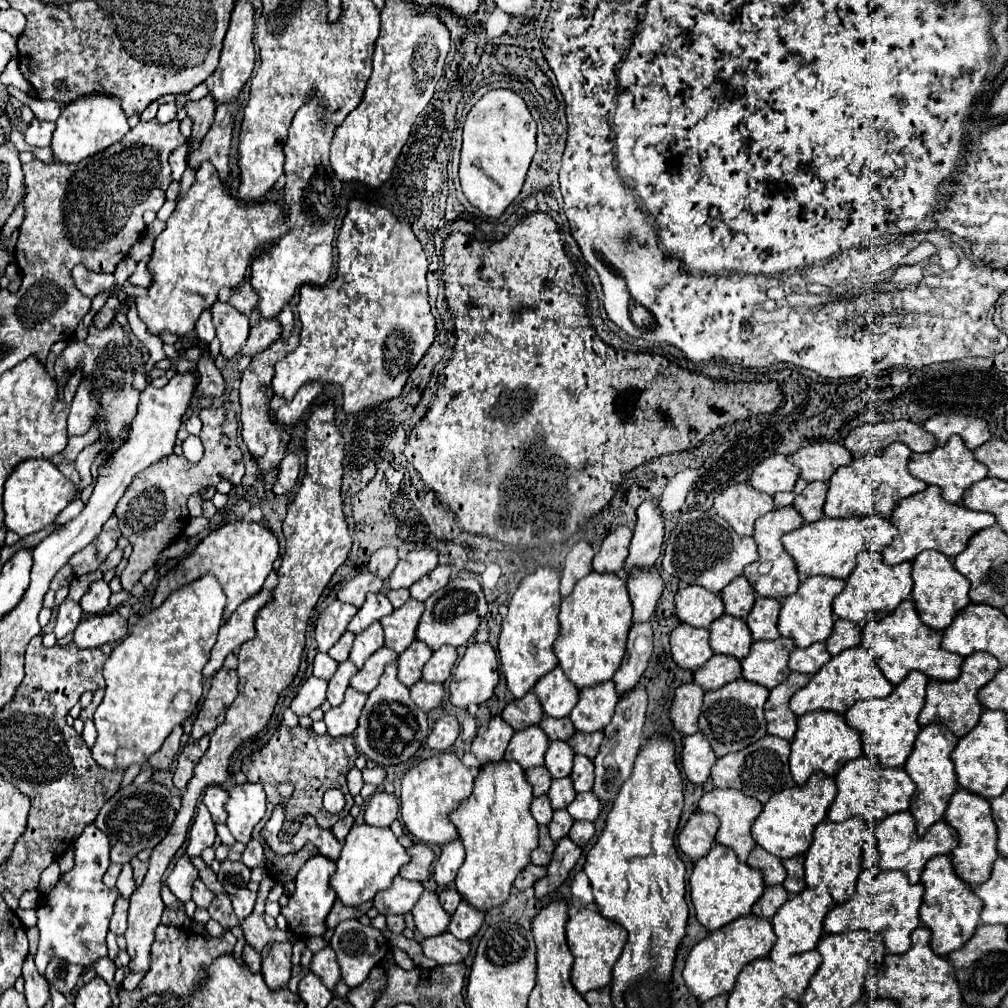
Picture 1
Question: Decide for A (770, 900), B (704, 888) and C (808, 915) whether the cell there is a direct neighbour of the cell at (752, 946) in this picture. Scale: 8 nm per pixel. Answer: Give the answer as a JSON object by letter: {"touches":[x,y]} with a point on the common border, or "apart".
{"A":{"touches":[759,917]},"B":{"touches":[729,923]},"C":{"touches":[774,933]}}

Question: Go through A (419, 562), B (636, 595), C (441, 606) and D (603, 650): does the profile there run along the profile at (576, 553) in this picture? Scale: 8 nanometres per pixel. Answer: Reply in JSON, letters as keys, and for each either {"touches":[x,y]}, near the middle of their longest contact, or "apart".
{"A":"apart","B":"apart","C":"apart","D":{"touches":[576,584]}}

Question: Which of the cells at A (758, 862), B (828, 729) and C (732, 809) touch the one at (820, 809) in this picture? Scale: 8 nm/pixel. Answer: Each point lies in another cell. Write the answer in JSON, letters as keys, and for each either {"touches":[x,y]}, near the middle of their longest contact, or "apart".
{"A":{"touches":[768,852]},"B":{"touches":[812,774]},"C":{"touches":[752,824]}}

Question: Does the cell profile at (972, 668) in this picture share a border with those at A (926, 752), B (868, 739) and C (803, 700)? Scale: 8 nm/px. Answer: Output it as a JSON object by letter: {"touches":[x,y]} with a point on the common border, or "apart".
{"A":{"touches":[943,726]},"B":{"touches":[923,705]},"C":"apart"}

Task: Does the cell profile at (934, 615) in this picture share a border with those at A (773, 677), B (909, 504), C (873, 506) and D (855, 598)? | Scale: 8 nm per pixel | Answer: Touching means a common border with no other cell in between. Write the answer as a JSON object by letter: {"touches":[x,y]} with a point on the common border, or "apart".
{"A":"apart","B":{"touches":[936,551]},"C":"apart","D":{"touches":[912,580]}}

